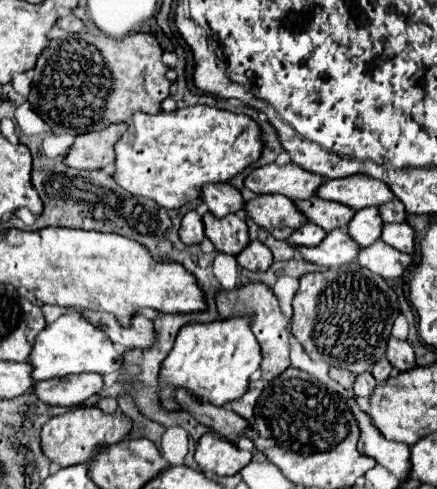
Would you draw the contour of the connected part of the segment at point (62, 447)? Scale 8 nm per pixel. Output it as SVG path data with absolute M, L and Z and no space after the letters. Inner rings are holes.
M80 406L66 414L50 418L42 428L42 450L48 456L50 462L56 462L60 466L72 466L86 462L94 456L94 450L98 444L116 444L122 442L132 430L132 418L124 416L122 412L102 412L98 406Z

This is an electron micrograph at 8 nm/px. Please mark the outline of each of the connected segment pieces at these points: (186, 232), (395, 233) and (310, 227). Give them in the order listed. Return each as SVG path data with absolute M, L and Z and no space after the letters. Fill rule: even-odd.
M190 210L182 218L180 240L184 244L200 244L204 240L204 224L202 224L202 218L200 218L200 214L196 210Z
M408 222L402 224L386 224L382 230L382 238L388 246L400 252L414 252L414 228Z
M312 222L304 224L300 230L296 230L290 240L296 244L296 246L318 246L326 236L326 230L322 226L316 226Z

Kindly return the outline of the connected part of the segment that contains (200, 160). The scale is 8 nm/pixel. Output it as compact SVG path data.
M188 106L174 112L144 114L136 112L124 136L116 142L116 172L114 180L134 196L152 198L164 208L180 208L200 198L204 184L212 180L228 182L244 168L254 164L264 150L260 126L244 114L232 114L214 106Z

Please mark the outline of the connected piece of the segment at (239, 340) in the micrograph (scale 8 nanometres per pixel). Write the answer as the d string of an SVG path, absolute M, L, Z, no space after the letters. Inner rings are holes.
M250 316L214 320L214 322L196 322L180 328L174 348L168 358L162 362L160 382L168 384L168 390L162 392L162 404L168 410L178 408L178 402L172 396L176 386L188 388L198 398L204 398L216 406L238 400L248 390L248 380L252 372L260 366L260 346L250 330Z

